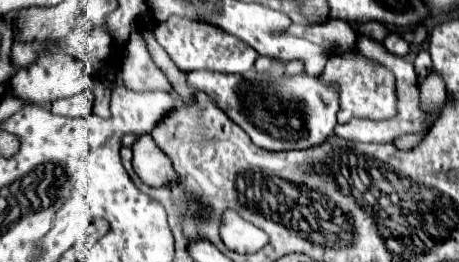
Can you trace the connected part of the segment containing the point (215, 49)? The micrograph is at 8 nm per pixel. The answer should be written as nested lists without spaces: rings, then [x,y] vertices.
[[[168,17],[164,23],[156,23],[154,37],[178,67],[210,67],[224,73],[248,71],[254,67],[258,57],[258,53],[238,37],[214,25],[188,21],[184,17]]]

